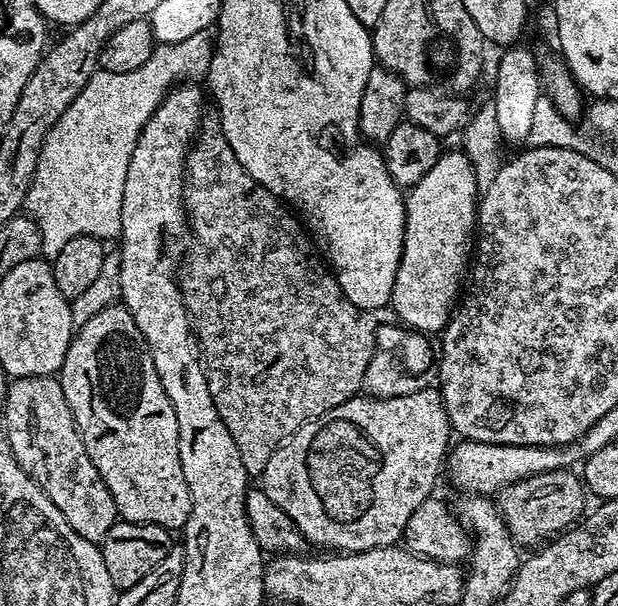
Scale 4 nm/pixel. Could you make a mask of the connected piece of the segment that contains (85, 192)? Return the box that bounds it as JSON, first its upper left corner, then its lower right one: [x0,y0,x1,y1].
[24,66,156,258]

